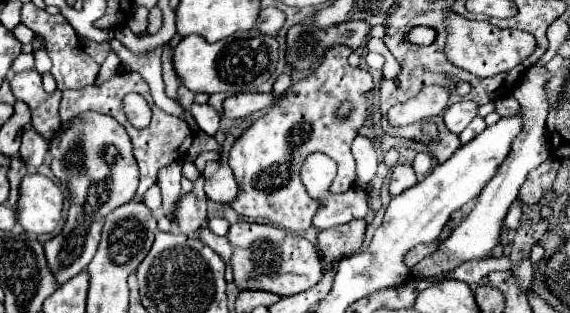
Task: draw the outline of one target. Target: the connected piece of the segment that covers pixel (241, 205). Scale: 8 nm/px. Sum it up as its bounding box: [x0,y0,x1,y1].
[229,44,373,232]

